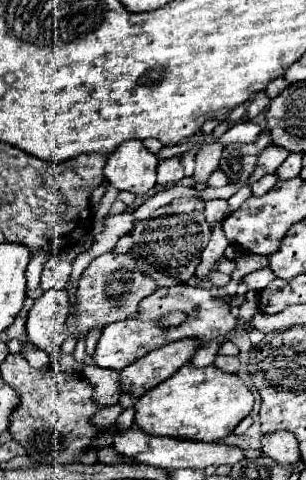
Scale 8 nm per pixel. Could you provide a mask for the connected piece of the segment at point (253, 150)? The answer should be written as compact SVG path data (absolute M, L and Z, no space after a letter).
M264 130L256 142L252 144L228 144L222 152L220 168L228 176L230 182L240 182L242 186L248 186L248 180L256 168L260 152L272 144L270 132Z

